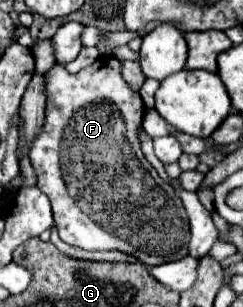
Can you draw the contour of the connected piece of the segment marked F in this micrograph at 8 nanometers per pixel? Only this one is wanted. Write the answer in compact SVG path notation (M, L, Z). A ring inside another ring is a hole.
M103 56L87 68L77 74L69 74L65 68L55 66L47 72L45 128L33 142L29 154L31 166L37 174L37 186L51 200L61 240L89 252L119 250L147 268L185 258L189 254L187 246L191 240L185 206L173 186L157 174L139 148L137 122L143 118L141 96L135 94L121 78L121 62L117 58Z

